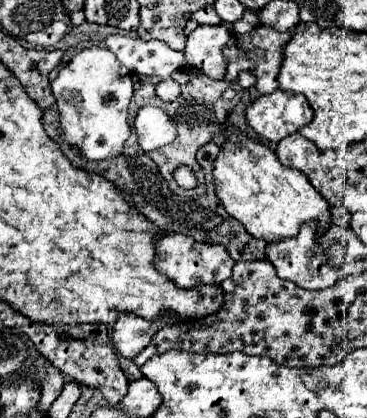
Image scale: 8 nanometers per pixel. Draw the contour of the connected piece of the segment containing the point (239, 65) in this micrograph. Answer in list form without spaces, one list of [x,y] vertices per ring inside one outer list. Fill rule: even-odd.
[[[258,26],[250,30],[250,34],[244,34],[244,36],[232,36],[224,50],[226,62],[228,62],[228,82],[236,82],[238,72],[250,70],[256,76],[256,88],[262,94],[274,92],[278,88],[278,74],[280,74],[280,66],[284,60],[282,48],[290,42],[290,38],[292,38],[292,30],[276,32],[276,30],[270,30],[268,26]]]

